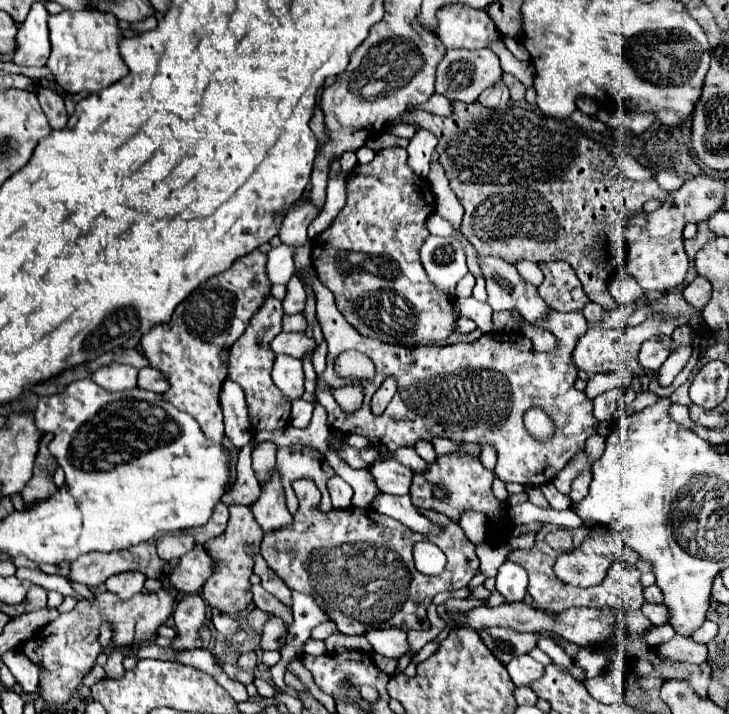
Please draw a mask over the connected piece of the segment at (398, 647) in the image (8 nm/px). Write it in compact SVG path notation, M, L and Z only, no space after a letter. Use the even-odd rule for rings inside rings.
M373 628L373 630L367 630L363 636L371 642L373 652L379 652L387 658L401 658L405 652L409 652L407 634L403 630Z

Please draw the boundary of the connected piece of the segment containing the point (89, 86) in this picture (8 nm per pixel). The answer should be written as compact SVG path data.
M81 10L81 12L61 12L49 18L51 32L51 56L47 68L53 72L55 82L69 94L77 92L99 92L125 78L129 68L119 52L119 42L123 40L119 20L107 12Z

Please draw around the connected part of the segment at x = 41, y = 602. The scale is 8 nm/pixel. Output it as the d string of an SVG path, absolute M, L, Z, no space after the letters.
M33 586L33 588L29 590L29 594L27 594L27 600L29 600L27 612L37 610L37 608L43 608L43 606L47 606L47 592L45 592L43 588Z

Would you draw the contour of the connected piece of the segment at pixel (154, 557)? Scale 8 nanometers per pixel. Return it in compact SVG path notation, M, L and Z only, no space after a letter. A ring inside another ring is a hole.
M157 540L143 542L135 548L127 550L113 550L113 552L91 552L79 556L75 564L71 564L69 578L75 582L83 582L91 588L101 586L109 576L137 570L143 572L147 578L161 580L165 568L165 560L157 554Z

